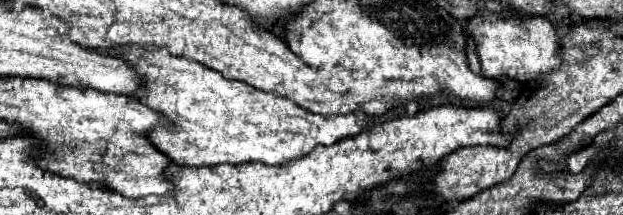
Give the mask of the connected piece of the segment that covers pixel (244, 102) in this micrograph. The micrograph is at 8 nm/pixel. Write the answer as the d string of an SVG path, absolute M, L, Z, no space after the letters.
M130 46L130 48L118 48L112 54L120 56L122 60L138 68L138 74L144 80L144 88L138 90L136 98L142 104L148 104L152 110L166 114L174 122L172 130L166 130L164 126L152 130L150 140L178 166L216 166L216 164L246 164L246 162L260 162L266 166L286 166L288 162L302 158L304 154L310 154L314 146L330 146L342 138L356 136L358 132L364 130L364 122L358 118L358 114L322 116L308 112L298 104L290 102L288 98L266 94L248 84L228 80L222 74L204 68L198 62L172 56L166 48L144 50L138 46Z

